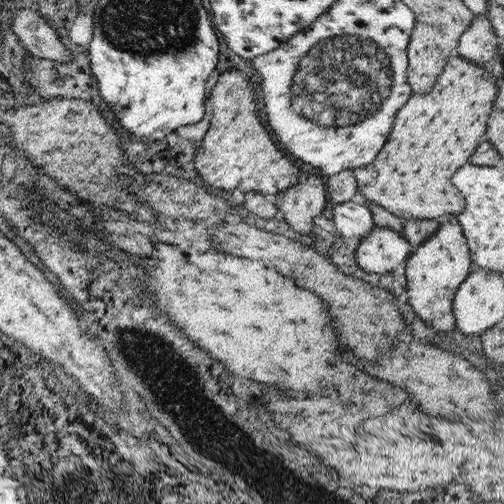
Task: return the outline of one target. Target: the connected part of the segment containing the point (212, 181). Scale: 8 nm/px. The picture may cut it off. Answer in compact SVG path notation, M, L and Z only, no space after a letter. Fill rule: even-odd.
M227 70L219 80L211 81L206 97L211 119L205 136L195 144L193 166L210 190L237 191L239 194L257 192L272 197L295 186L299 170L293 157L283 154L261 125L251 85L247 75L239 70Z

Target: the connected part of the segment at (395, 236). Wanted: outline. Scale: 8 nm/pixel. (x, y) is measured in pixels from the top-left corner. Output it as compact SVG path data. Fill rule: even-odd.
M371 227L354 250L354 259L365 272L385 274L401 264L411 252L404 236L387 227Z

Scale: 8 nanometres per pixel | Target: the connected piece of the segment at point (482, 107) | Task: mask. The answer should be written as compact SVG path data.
M451 56L427 94L413 94L405 106L394 115L393 128L377 156L365 166L352 169L357 183L357 200L363 198L385 208L401 220L439 218L443 214L457 216L464 207L464 198L451 184L451 174L463 166L473 154L479 138L485 132L487 118L492 110L497 92L492 73L471 64L459 56Z

